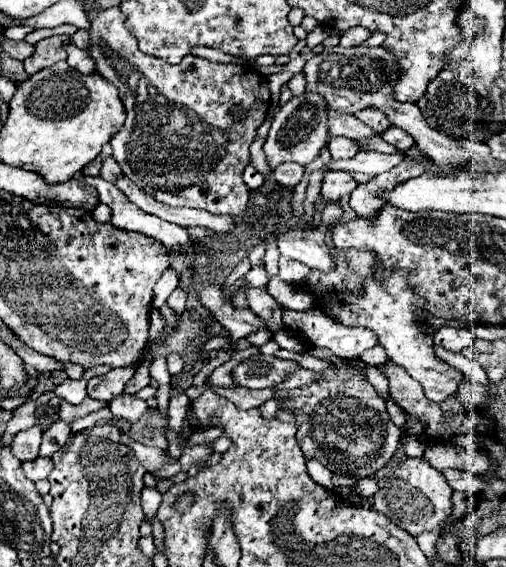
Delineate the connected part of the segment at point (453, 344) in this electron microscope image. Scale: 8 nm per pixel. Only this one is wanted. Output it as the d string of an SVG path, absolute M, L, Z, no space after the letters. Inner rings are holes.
M442 326L434 334L434 346L446 348L450 352L462 352L470 348L474 342L474 334L466 328L452 328L452 326Z

